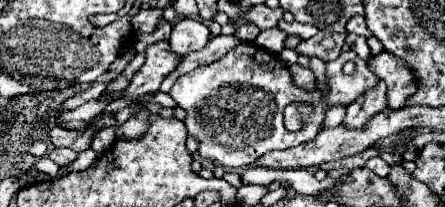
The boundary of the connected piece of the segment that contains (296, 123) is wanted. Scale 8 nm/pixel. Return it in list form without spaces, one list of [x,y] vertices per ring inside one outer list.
[[[293,102],[285,108],[285,128],[291,132],[297,132],[303,128],[305,118],[309,118],[313,112],[313,108],[309,108],[309,104],[305,102]]]

